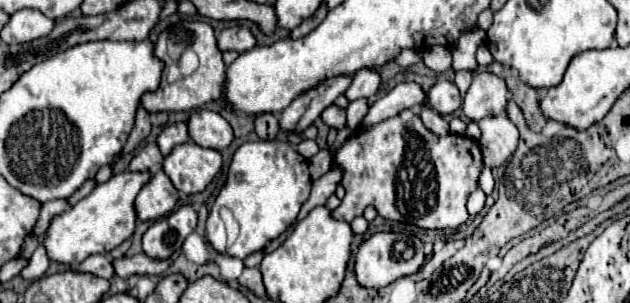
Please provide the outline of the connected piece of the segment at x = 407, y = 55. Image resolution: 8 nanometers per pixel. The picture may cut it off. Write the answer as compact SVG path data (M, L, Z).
M404 49L404 53L400 53L400 57L396 57L396 63L402 65L402 67L406 67L406 65L412 65L412 63L418 63L420 59L422 59L422 57L420 57L418 51L414 51L414 49Z

